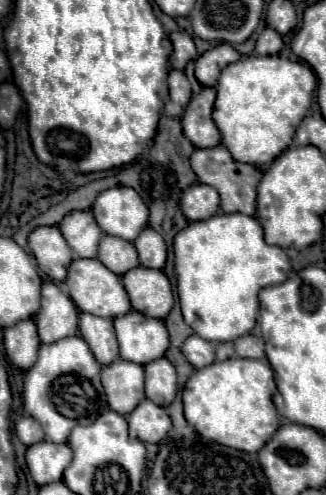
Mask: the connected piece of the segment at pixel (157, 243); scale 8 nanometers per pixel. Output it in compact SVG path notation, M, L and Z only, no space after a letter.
M145 228L137 240L133 242L137 254L139 254L139 262L145 268L155 268L161 270L165 266L165 256L167 256L167 248L165 242L161 238L161 234L157 234L153 228Z

